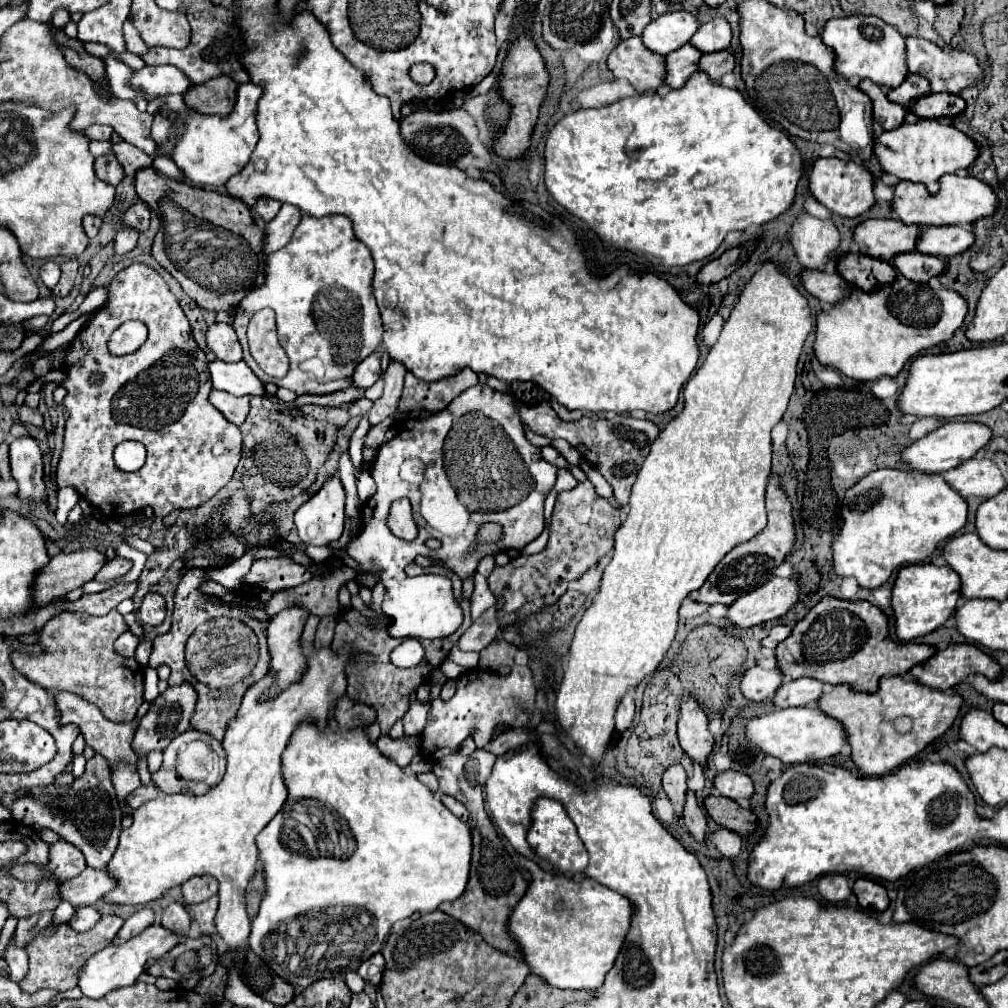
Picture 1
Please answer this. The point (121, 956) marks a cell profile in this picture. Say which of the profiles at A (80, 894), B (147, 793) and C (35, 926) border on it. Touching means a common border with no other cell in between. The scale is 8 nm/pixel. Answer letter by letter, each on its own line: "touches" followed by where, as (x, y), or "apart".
A: apart
B: apart
C: apart

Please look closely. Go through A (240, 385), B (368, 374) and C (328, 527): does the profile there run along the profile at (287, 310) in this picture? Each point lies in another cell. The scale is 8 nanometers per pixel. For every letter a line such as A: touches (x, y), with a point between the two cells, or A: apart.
A: touches (253, 371)
B: touches (359, 363)
C: apart

